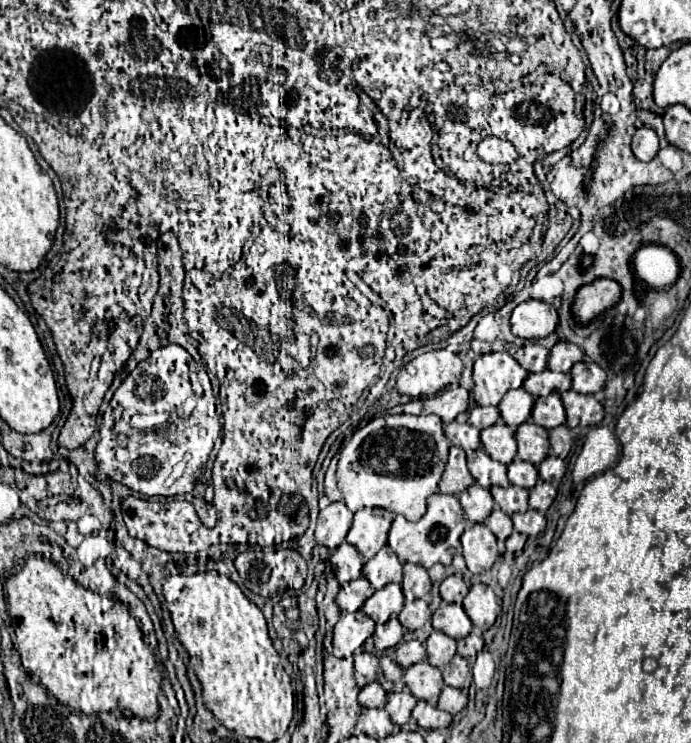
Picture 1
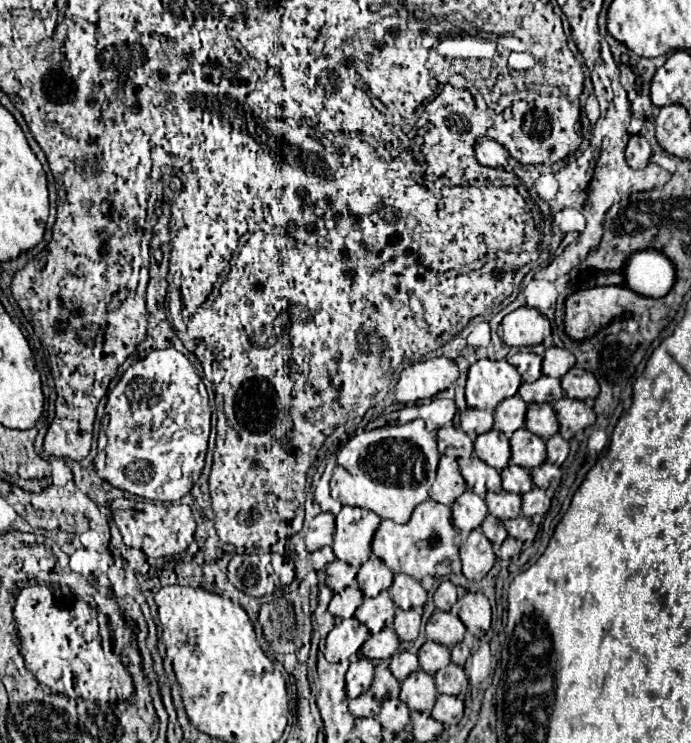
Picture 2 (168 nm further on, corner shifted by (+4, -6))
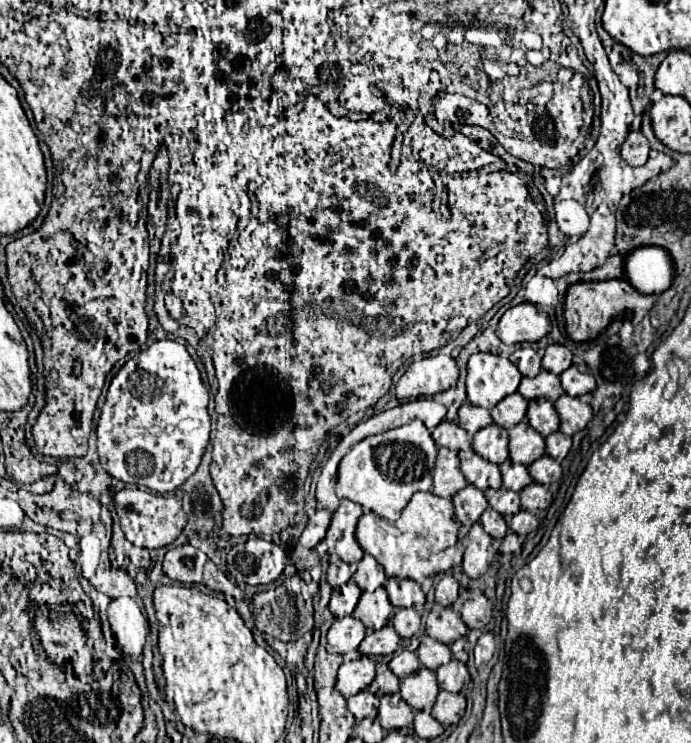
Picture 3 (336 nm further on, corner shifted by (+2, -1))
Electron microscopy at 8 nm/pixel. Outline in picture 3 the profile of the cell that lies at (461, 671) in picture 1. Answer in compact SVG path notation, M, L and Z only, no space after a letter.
M452 658L448 664L444 664L436 670L436 678L438 678L438 684L442 690L460 692L464 688L464 684L470 680L470 674L468 674L466 664Z

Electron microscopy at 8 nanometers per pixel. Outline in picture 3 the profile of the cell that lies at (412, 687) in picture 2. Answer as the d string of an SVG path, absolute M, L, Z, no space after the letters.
M420 668L418 672L406 676L400 682L400 696L410 708L430 712L438 696L436 674L428 668Z

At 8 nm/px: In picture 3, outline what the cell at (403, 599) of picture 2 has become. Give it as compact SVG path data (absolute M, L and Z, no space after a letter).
M390 578L388 584L386 584L388 600L396 608L410 608L410 606L414 606L414 590L418 590L418 584L414 580Z

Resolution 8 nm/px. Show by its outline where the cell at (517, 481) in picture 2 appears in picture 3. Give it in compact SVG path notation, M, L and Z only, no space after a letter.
M510 460L500 464L500 472L502 472L504 488L514 490L514 492L520 492L522 488L526 488L532 482L532 478L528 474L528 468L522 466L522 464L514 464Z

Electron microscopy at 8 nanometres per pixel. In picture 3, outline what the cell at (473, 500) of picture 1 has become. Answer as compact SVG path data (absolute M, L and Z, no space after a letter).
M468 484L460 492L456 492L454 498L452 498L452 502L454 502L454 508L456 508L456 518L466 528L470 528L474 522L478 522L478 518L482 516L482 512L488 508L484 492L478 490L472 484Z

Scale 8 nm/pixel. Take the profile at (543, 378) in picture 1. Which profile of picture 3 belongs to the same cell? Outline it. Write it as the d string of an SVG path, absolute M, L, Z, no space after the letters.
M542 370L538 376L534 378L522 378L520 386L518 386L518 392L526 398L526 400L534 400L534 398L546 398L550 402L558 400L564 390L562 390L562 384L560 384L560 378L552 372L546 372Z

